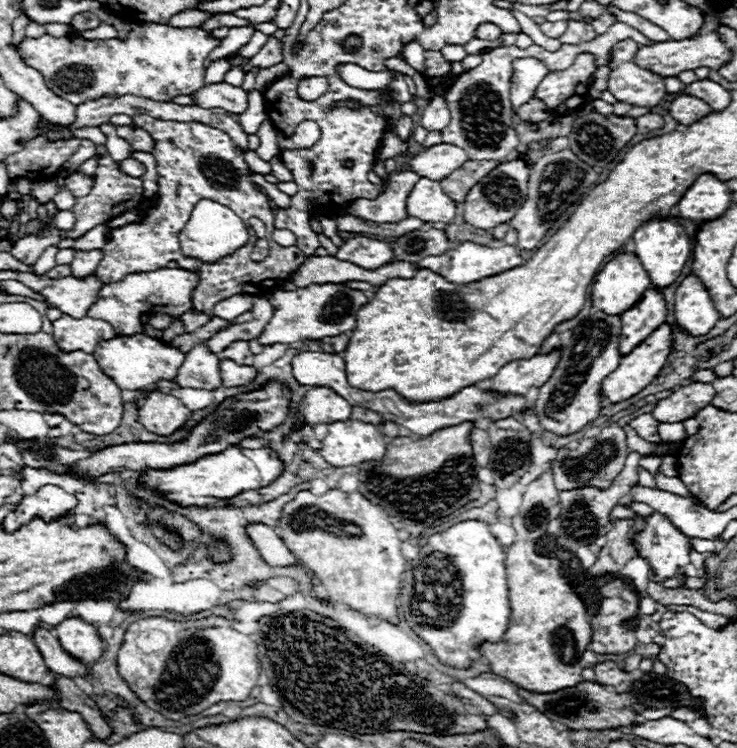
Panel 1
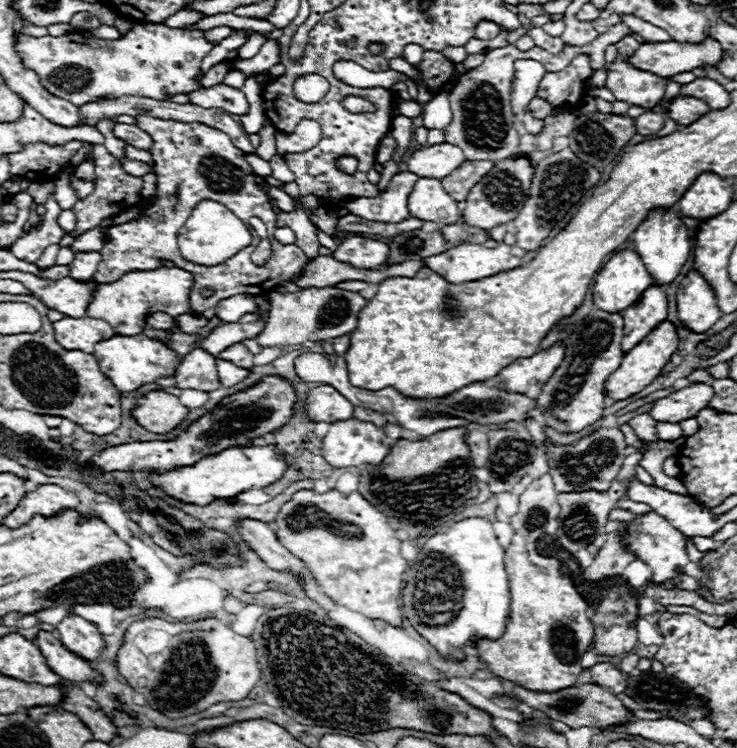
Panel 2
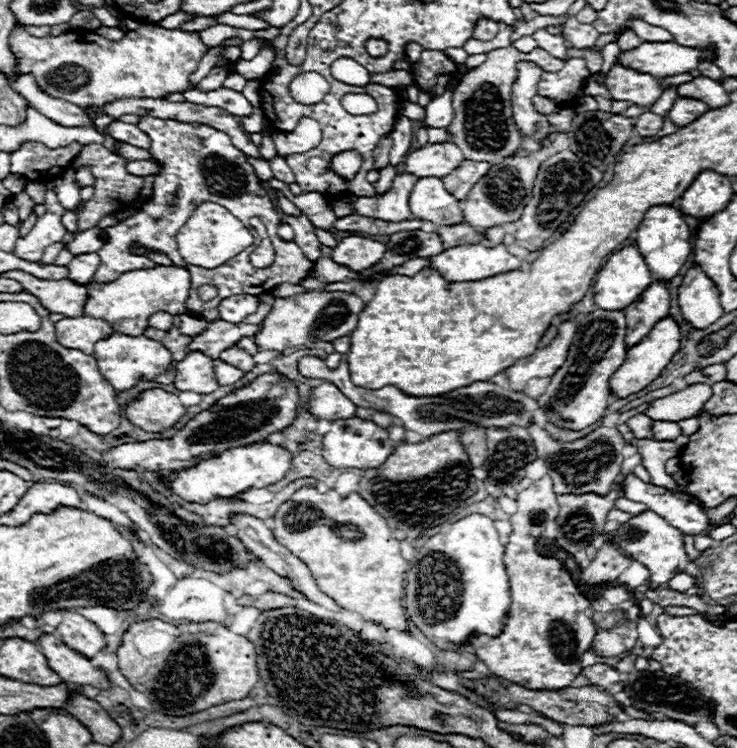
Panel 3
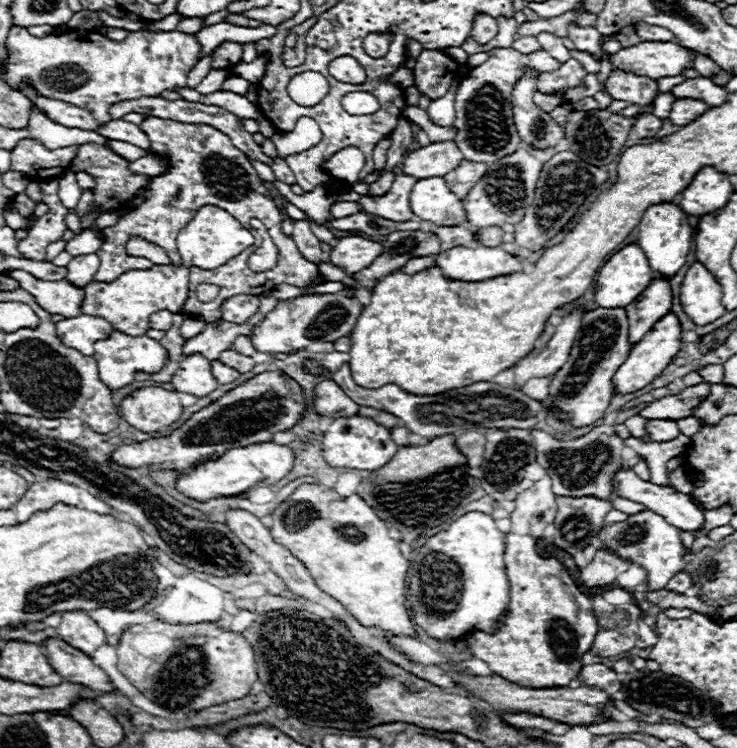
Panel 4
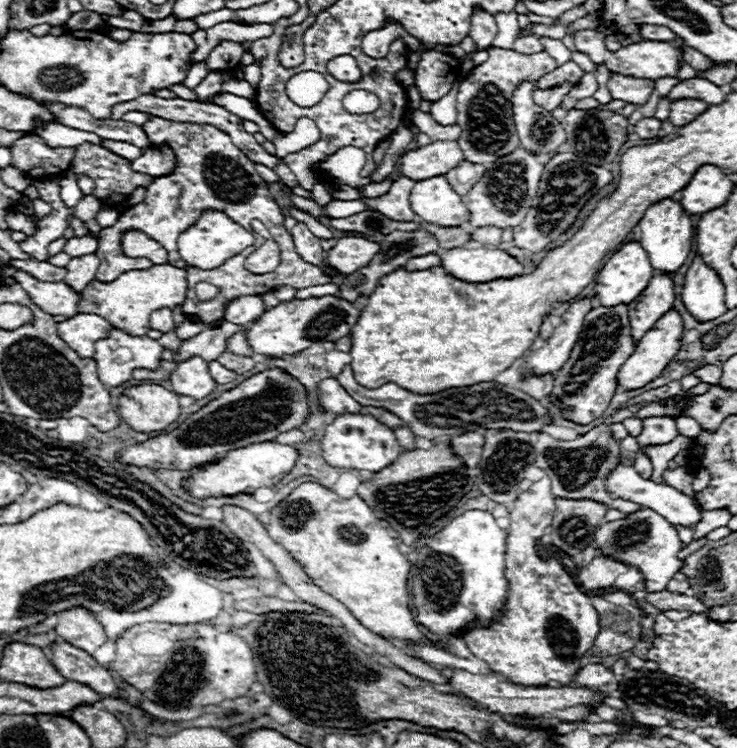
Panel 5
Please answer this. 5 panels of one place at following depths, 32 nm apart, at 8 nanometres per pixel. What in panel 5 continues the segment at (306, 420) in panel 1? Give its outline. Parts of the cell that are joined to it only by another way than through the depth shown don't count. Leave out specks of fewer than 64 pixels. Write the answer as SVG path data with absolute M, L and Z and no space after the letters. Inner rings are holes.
M324 378L318 384L318 408L342 416L356 414L362 406L334 378Z

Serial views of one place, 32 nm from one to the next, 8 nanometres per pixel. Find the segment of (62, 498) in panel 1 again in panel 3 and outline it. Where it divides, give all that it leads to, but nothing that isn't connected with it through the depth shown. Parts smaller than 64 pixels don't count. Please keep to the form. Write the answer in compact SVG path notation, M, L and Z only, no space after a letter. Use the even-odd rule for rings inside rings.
M38 482L24 494L24 498L12 510L12 514L18 524L24 524L36 512L50 514L58 506L78 508L78 504L80 504L80 496L74 488L62 486L58 482Z

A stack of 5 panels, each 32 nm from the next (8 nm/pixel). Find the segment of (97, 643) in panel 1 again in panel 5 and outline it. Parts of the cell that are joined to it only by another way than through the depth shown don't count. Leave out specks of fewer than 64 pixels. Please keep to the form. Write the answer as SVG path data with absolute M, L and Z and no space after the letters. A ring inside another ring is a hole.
M84 608L60 612L58 614L58 626L54 630L68 644L72 644L72 646L76 646L88 654L94 654L94 650L106 642L104 628Z

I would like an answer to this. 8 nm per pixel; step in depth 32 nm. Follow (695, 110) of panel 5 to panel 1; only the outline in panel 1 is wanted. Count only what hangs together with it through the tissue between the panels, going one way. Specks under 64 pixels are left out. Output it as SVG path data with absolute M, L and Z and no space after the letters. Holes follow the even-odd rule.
M682 94L682 96L676 96L672 100L672 104L668 106L668 112L672 118L676 118L680 124L684 126L690 126L692 122L698 122L700 118L704 118L706 114L712 112L712 108L696 98L696 96L690 96L690 94Z

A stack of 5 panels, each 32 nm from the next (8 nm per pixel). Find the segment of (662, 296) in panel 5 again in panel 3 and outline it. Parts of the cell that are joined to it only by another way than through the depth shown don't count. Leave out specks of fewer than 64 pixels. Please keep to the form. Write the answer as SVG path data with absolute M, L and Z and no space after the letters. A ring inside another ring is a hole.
M652 282L644 294L640 294L640 302L634 302L624 310L626 316L626 348L632 348L638 344L658 322L660 318L668 316L670 308L670 294L666 290L666 284Z

